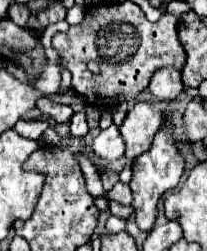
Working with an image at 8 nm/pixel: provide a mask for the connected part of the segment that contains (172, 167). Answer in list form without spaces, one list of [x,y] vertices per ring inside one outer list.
[[[160,129],[152,141],[152,147],[142,153],[140,157],[134,159],[132,163],[132,181],[130,181],[130,189],[132,189],[132,197],[134,197],[134,213],[136,213],[136,223],[142,231],[150,231],[156,219],[156,203],[162,197],[162,193],[166,193],[168,189],[174,189],[176,183],[180,181],[184,171],[184,159],[176,149],[176,139],[172,137],[172,133],[168,129]]]

